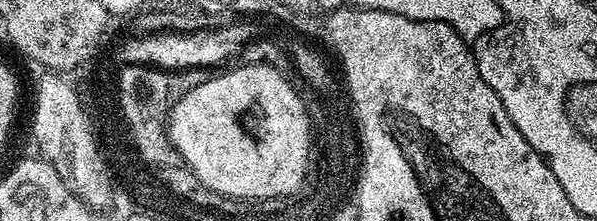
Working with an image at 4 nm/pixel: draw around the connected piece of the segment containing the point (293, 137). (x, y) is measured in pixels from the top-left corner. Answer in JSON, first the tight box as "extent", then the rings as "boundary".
{"extent":[168,68,305,197],"boundary":[[[229,68],[220,72],[224,73],[194,86],[177,101],[175,98],[171,106],[168,117],[172,120],[174,147],[180,152],[181,159],[205,188],[219,197],[224,193],[263,196],[296,189],[305,160],[304,117],[300,102],[270,69],[246,69],[235,73]]]}

